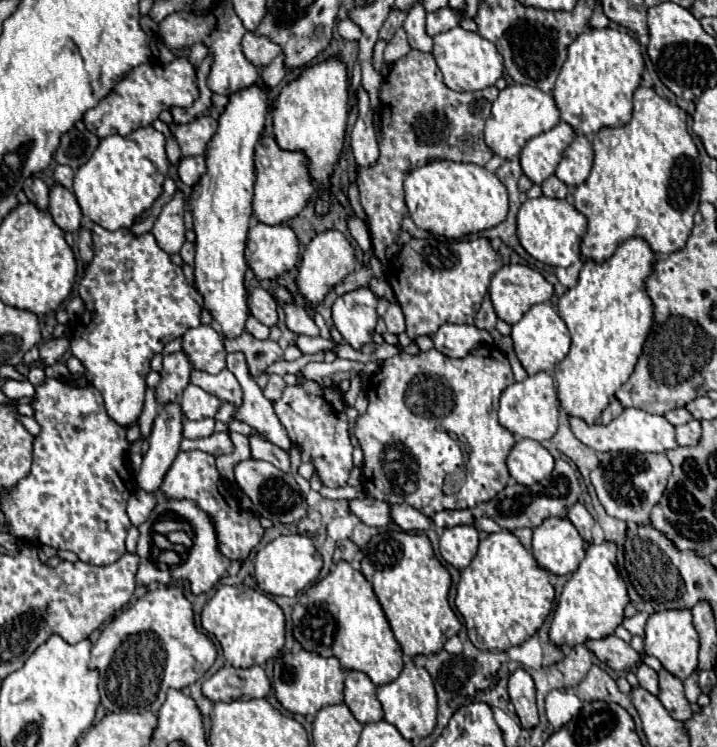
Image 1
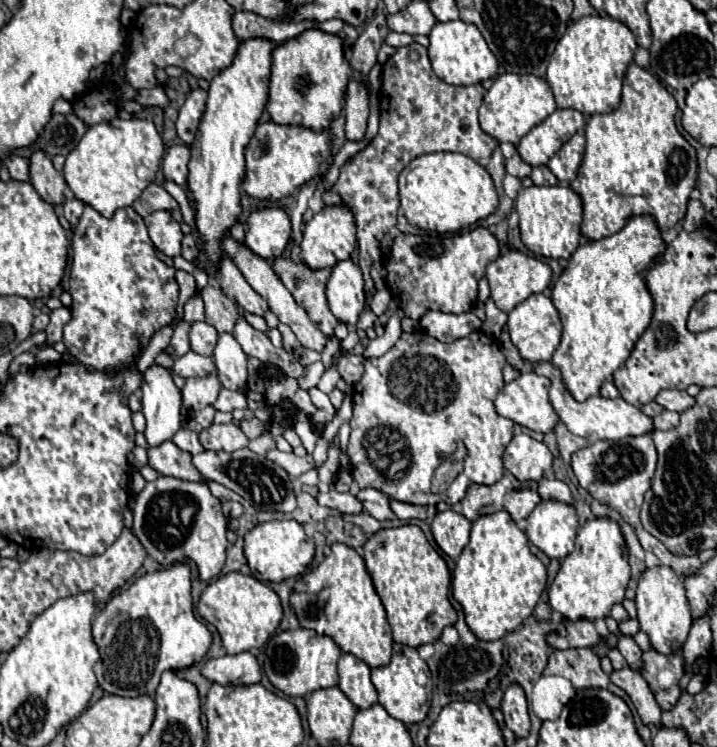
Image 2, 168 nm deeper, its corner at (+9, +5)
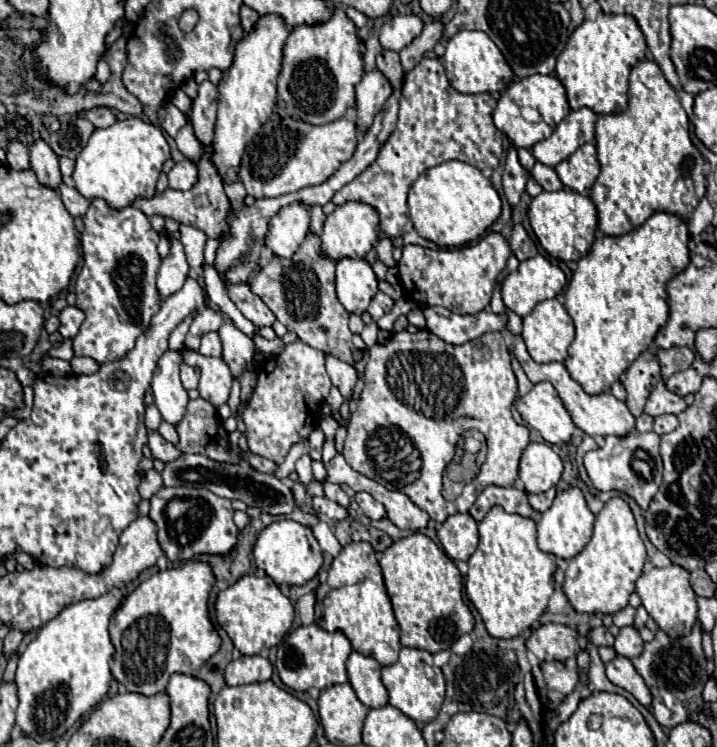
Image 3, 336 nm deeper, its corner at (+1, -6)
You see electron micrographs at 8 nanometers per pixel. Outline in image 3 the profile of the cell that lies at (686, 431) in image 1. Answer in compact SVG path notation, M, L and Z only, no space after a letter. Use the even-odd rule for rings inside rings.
M659 415L659 417L655 417L653 431L657 435L665 435L665 433L671 433L677 425L679 425L679 421L677 421L675 415Z

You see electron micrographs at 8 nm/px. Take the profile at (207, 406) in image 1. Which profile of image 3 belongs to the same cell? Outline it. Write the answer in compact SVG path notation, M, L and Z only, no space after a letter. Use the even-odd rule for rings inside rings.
M185 349L183 351L183 363L197 365L201 369L201 381L197 387L201 399L209 401L215 409L219 409L223 403L227 403L233 377L231 377L231 371L223 359L205 357L201 353Z

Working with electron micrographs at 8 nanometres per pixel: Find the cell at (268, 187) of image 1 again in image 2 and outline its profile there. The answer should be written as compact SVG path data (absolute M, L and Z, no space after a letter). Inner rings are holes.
M271 120L259 122L253 138L245 146L247 170L243 190L259 200L281 200L291 196L301 188L301 184L309 182L319 172L321 162L331 158L331 146L331 130L315 132L307 126L285 126Z

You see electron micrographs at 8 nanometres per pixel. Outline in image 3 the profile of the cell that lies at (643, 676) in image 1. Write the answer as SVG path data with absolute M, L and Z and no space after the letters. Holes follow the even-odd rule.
M623 627L621 633L615 637L615 651L627 659L633 659L637 655L641 655L643 651L643 639L637 633L635 627Z

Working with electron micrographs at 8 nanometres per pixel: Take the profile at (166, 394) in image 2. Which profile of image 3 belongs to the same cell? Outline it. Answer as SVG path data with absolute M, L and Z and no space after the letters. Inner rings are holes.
M167 351L153 373L151 389L155 397L155 407L159 409L165 423L177 427L187 411L187 391L179 379L181 351Z

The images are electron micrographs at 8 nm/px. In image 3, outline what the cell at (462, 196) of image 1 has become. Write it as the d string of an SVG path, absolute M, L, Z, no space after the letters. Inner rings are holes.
M445 161L421 173L409 189L407 203L417 233L439 247L461 247L481 237L501 215L501 199L491 179L463 161Z

